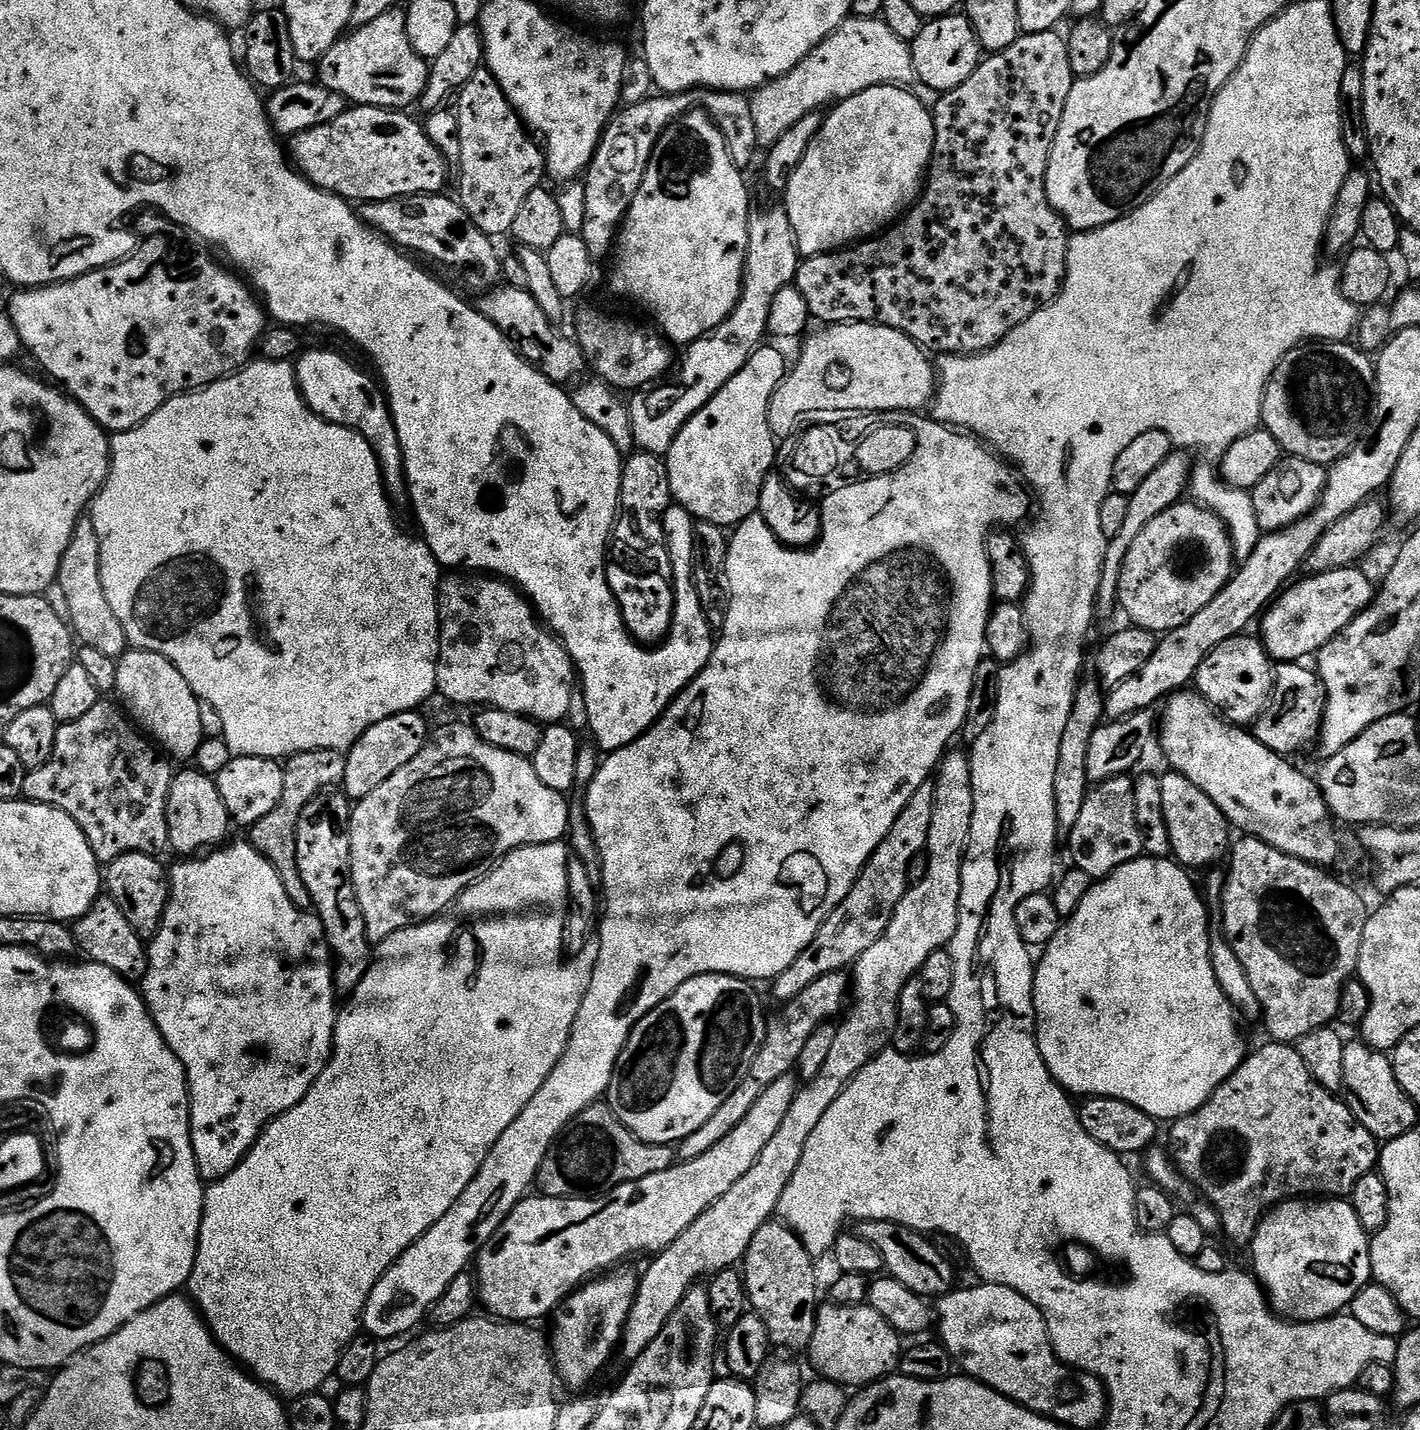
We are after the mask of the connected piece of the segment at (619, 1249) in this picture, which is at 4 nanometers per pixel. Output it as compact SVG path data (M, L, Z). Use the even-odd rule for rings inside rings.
M789 1074L778 1078L778 1082L773 1082L771 1086L762 1094L762 1098L758 1098L758 1102L754 1102L754 1106L750 1109L750 1114L746 1114L746 1118L742 1118L742 1122L738 1126L734 1126L734 1130L730 1130L730 1134L726 1134L726 1138L722 1138L722 1142L718 1142L718 1146L714 1146L711 1150L706 1150L706 1154L702 1154L702 1158L694 1158L677 1162L664 1172L658 1174L650 1174L641 1180L634 1182L626 1182L619 1184L616 1188L603 1193L599 1196L591 1198L565 1198L562 1196L545 1196L543 1194L532 1194L520 1201L514 1206L514 1210L502 1222L502 1226L498 1226L498 1230L480 1249L480 1255L474 1261L474 1275L476 1278L476 1287L478 1289L478 1300L481 1305L484 1304L489 1308L493 1317L499 1318L505 1322L540 1322L543 1316L551 1317L556 1309L576 1291L577 1288L588 1283L589 1280L599 1277L601 1274L607 1273L609 1270L615 1269L623 1260L628 1260L631 1256L640 1256L643 1252L647 1254L655 1254L661 1252L666 1246L670 1246L670 1242L674 1242L674 1238L678 1238L678 1234L682 1234L682 1230L686 1230L686 1226L690 1226L690 1222L694 1222L694 1218L698 1218L698 1214L702 1214L709 1206L718 1198L722 1198L726 1194L726 1190L730 1190L730 1186L734 1186L734 1182L738 1182L738 1178L743 1178L750 1166L754 1166L754 1162L758 1162L758 1154L762 1154L762 1149L770 1143L770 1138L774 1138L778 1126L782 1126L782 1121L786 1118L790 1106L794 1103L798 1091L798 1083L796 1084L795 1075Z

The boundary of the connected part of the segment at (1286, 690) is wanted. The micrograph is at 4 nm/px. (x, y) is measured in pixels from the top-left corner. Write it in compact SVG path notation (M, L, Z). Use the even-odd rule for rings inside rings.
M1280 662L1274 668L1272 698L1268 708L1256 719L1254 734L1262 746L1277 752L1285 758L1295 757L1295 752L1317 743L1320 738L1320 724L1328 705L1328 691L1324 681L1304 662Z

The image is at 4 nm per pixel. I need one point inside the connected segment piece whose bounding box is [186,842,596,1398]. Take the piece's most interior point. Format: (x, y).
(441, 1045)

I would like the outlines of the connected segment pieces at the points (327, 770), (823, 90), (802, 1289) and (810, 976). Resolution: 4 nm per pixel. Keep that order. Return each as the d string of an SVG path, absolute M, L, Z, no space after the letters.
M310 750L297 752L287 757L284 764L284 781L282 782L282 798L278 798L278 806L266 814L266 818L258 818L247 829L246 836L253 846L278 870L278 878L282 878L282 886L286 886L286 894L290 894L290 902L305 910L312 908L310 890L306 890L306 882L302 882L302 874L298 874L298 818L302 818L302 810L315 796L325 790L332 790L343 781L346 774L345 753L334 750Z
M849 18L834 34L826 37L817 48L794 70L790 70L779 80L770 80L751 93L754 130L758 130L757 149L767 150L796 125L806 114L820 112L851 96L862 94L874 86L895 84L898 88L907 88L928 109L933 109L940 101L941 93L930 86L919 83L914 70L914 58L909 41L898 38L882 18L862 20Z
M773 1218L754 1234L754 1242L746 1250L742 1261L744 1285L748 1291L748 1303L751 1311L766 1322L768 1339L780 1348L789 1348L792 1352L811 1349L818 1311L816 1300L816 1264L817 1261L806 1250L806 1246L796 1237L796 1231L779 1219Z
M929 782L914 790L914 798L906 802L902 814L898 814L894 826L890 826L890 834L886 834L878 850L874 850L850 894L842 898L826 922L822 922L818 934L814 934L814 942L810 942L810 946L806 946L806 950L802 950L802 954L798 954L798 958L794 958L794 962L790 962L790 966L786 966L786 970L782 970L782 974L771 981L770 988L780 1002L798 998L806 986L818 982L818 978L826 974L851 969L858 957L866 954L866 950L870 950L870 946L874 946L874 942L886 934L886 926L890 926L890 918L894 918L894 910L898 910L898 902L902 902L908 893L910 862L928 847L933 814L934 783Z

